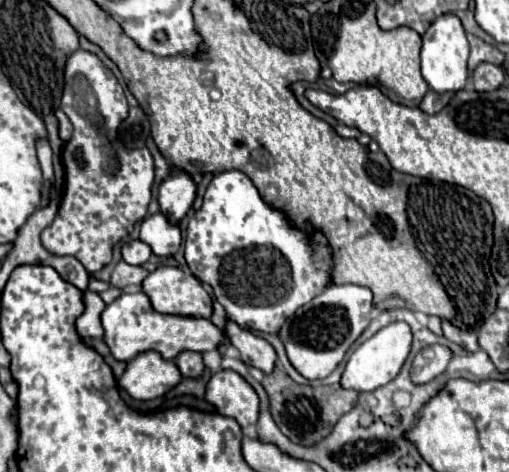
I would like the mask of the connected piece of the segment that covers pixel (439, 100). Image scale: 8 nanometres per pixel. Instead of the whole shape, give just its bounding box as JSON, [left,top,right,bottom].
[419,90,453,114]

